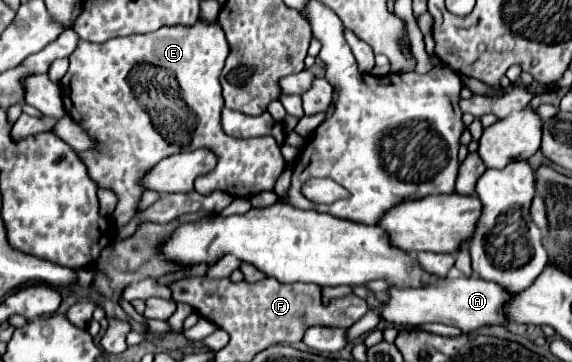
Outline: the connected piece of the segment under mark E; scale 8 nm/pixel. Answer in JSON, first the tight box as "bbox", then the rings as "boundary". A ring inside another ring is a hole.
{"bbox":[61,20,285,226],"boundary":[[[199,20],[193,26],[163,26],[149,34],[133,34],[123,38],[113,38],[103,44],[93,44],[81,40],[77,50],[69,56],[69,70],[61,80],[61,98],[65,110],[71,118],[81,124],[93,138],[97,138],[99,148],[89,152],[79,152],[87,164],[89,176],[101,186],[117,194],[119,202],[113,212],[117,226],[127,224],[135,214],[145,192],[141,178],[163,158],[191,152],[197,148],[213,150],[221,160],[219,166],[195,180],[195,190],[209,194],[213,190],[223,190],[231,196],[253,196],[265,190],[273,190],[277,178],[285,170],[285,160],[281,156],[279,144],[275,138],[257,136],[257,138],[233,138],[221,130],[221,84],[219,76],[229,54],[229,42],[225,32],[217,22]]]}

